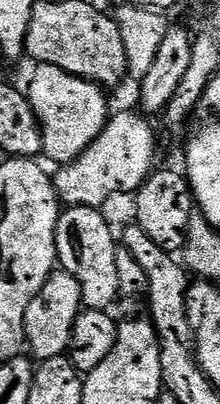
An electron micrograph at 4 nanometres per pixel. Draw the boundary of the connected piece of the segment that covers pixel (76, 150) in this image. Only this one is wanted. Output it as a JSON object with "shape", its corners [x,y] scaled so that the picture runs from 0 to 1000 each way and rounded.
{"shape":[[[164,158],[155,173],[164,181],[118,210],[118,225],[127,248],[182,280],[182,304],[200,309],[195,384],[259,396],[259,408],[314,406],[436,349],[445,332],[464,332],[491,307],[500,275],[491,277],[491,248],[473,240],[477,220],[264,163]]]}

